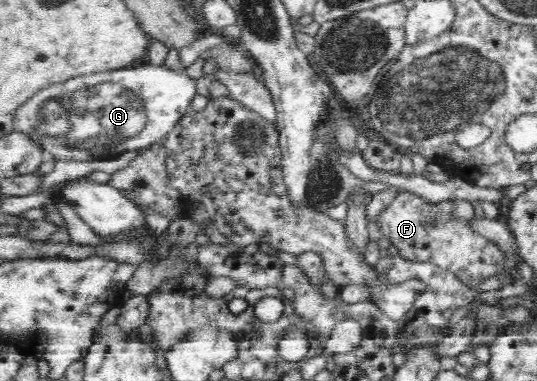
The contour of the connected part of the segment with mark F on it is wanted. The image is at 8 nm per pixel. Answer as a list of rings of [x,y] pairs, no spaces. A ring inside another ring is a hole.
[[[400,192],[372,219],[382,238],[404,261],[427,263],[451,271],[462,285],[472,288],[495,276],[503,257],[500,250],[472,226],[472,219],[456,217],[448,200],[433,202],[410,192]]]

